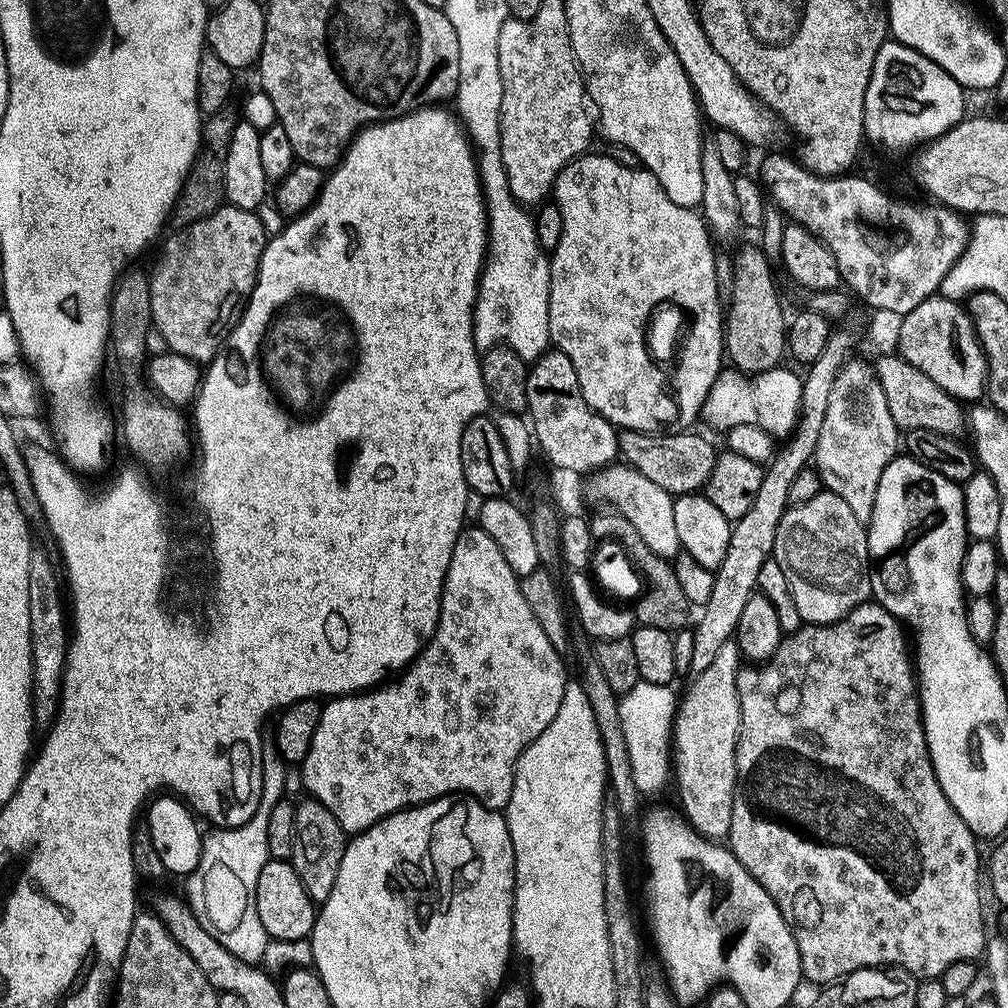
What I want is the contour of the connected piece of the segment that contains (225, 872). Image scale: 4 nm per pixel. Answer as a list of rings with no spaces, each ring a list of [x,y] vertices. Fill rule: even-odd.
[[[275,743],[264,746],[264,785],[262,802],[258,814],[241,828],[226,828],[209,831],[204,838],[202,862],[198,870],[187,877],[188,893],[186,899],[192,911],[204,921],[204,927],[214,939],[247,964],[259,965],[270,943],[266,926],[258,918],[258,878],[270,859],[267,834],[270,831],[271,811],[285,799],[284,783],[288,780],[289,769]]]

